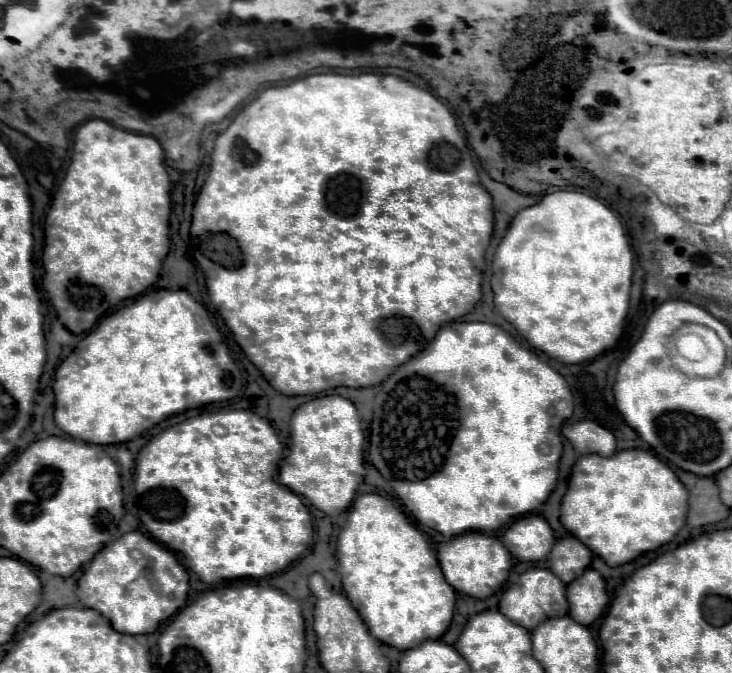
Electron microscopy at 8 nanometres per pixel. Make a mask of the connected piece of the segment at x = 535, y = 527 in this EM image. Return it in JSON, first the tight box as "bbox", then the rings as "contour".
{"bbox":[501,514,555,562],"contour":[[[527,514],[509,524],[501,540],[517,560],[537,562],[549,554],[555,536],[543,516]]]}

